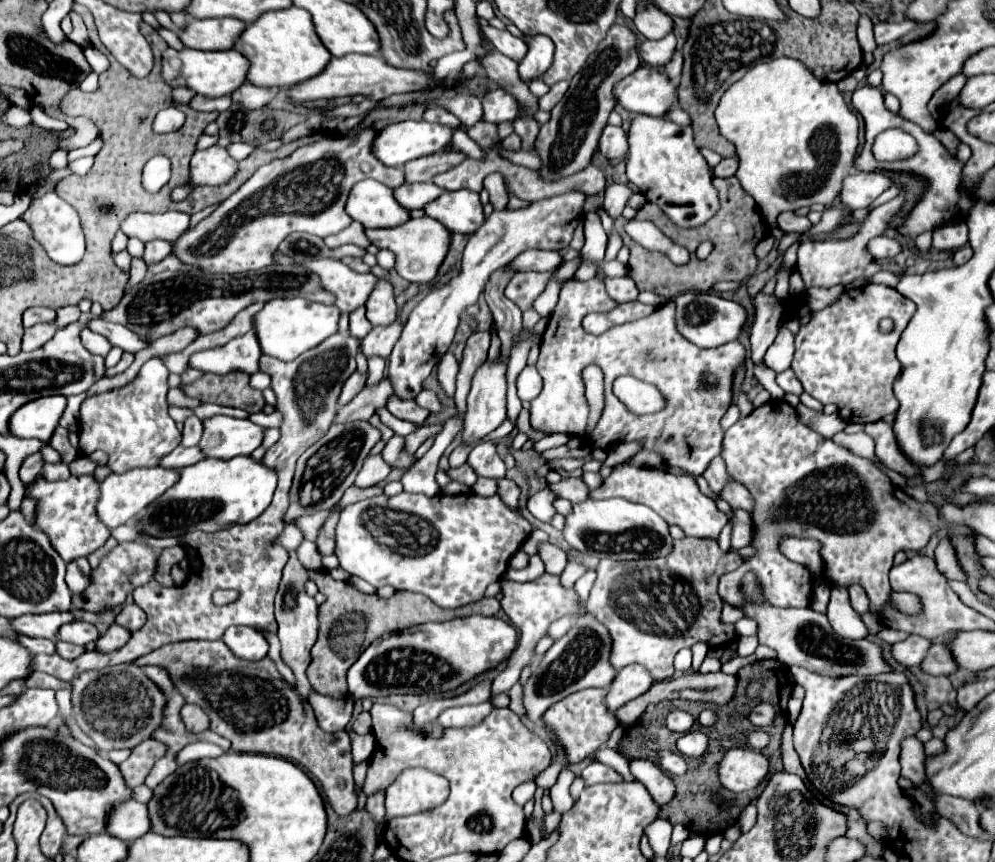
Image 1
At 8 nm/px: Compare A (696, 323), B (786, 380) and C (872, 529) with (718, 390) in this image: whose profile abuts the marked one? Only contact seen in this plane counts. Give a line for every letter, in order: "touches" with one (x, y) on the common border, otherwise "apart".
A: touches (705, 348)
B: apart
C: touches (721, 443)

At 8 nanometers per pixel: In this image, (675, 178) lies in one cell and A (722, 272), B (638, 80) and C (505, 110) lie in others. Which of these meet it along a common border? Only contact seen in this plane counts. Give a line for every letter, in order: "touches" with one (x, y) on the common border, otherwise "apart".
A: touches (689, 227)
B: touches (648, 115)
C: apart

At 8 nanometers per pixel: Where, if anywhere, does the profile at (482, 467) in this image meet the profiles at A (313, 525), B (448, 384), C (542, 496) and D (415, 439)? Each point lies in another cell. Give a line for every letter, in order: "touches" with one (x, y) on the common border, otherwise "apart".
A: apart
B: apart
C: apart
D: apart

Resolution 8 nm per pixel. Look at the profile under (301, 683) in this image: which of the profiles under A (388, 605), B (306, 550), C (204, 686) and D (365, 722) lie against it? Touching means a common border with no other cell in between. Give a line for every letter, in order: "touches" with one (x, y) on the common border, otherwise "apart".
A: touches (311, 649)
B: touches (300, 561)
C: touches (299, 693)
D: apart

